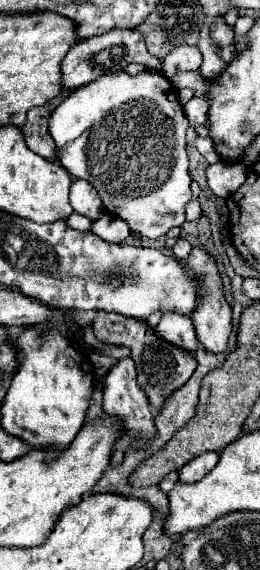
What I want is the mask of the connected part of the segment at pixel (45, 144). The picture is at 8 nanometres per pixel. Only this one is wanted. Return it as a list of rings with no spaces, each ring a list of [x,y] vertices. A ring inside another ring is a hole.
[[[34,107],[28,111],[28,119],[24,123],[24,137],[28,147],[38,153],[40,157],[48,159],[48,161],[56,161],[58,153],[56,153],[56,143],[52,141],[50,133],[48,133],[48,119],[50,119],[52,111],[50,107]]]

